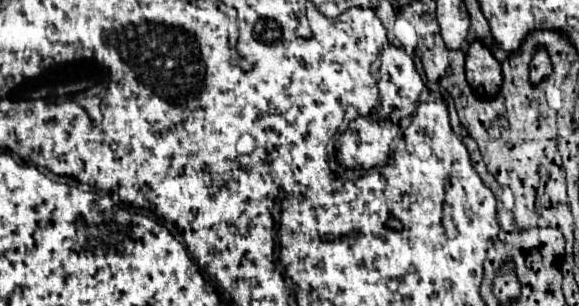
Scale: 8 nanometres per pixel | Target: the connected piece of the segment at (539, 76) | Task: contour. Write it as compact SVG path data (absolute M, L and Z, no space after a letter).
M536 48L534 58L532 58L532 62L530 62L530 82L532 82L532 84L538 84L538 82L544 80L550 72L552 72L550 56L546 54L544 48Z

